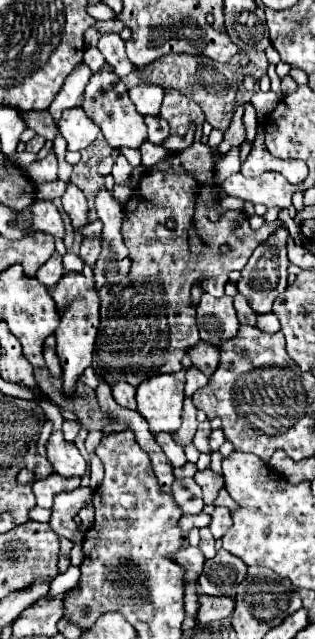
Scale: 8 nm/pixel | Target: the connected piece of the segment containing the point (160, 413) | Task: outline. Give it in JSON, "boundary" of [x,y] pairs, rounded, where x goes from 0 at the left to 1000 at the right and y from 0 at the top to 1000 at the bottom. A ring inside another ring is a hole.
{"boundary":[[[498,588],[435,604],[435,645],[473,660],[486,679],[556,676],[575,667],[581,598],[556,588]]]}

